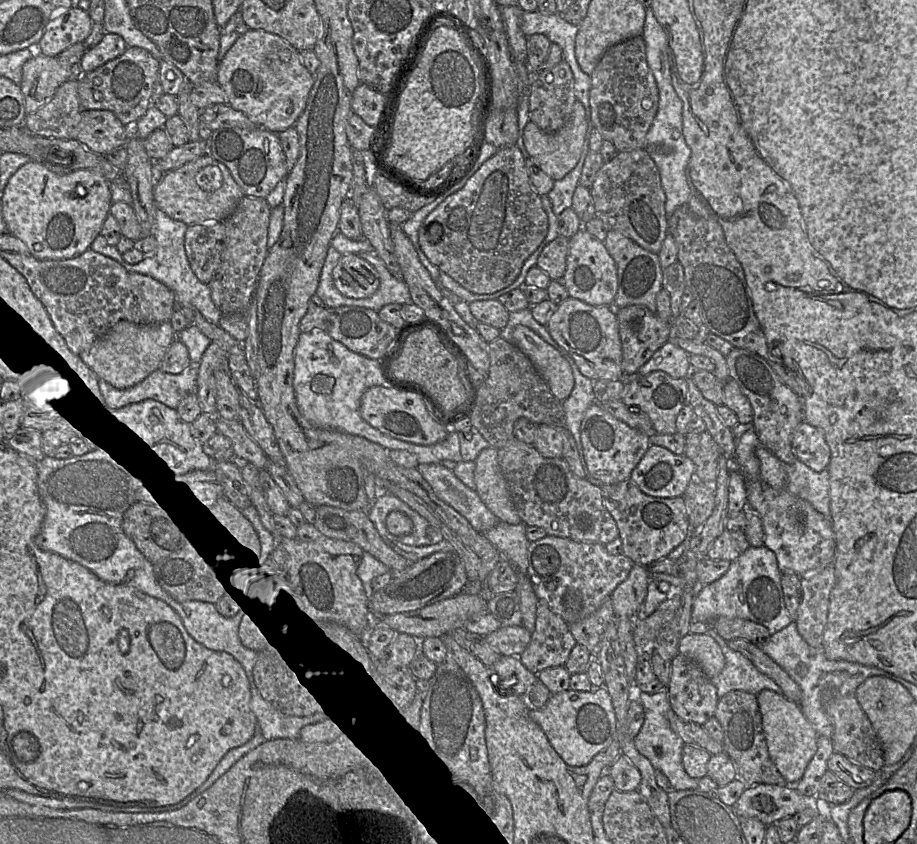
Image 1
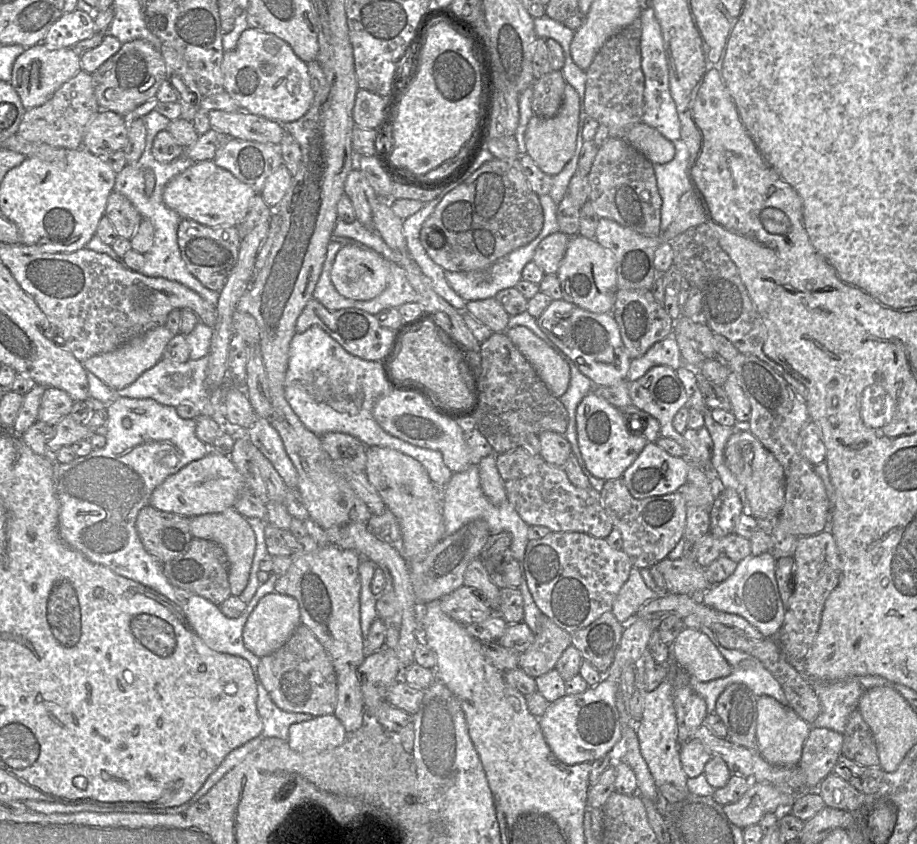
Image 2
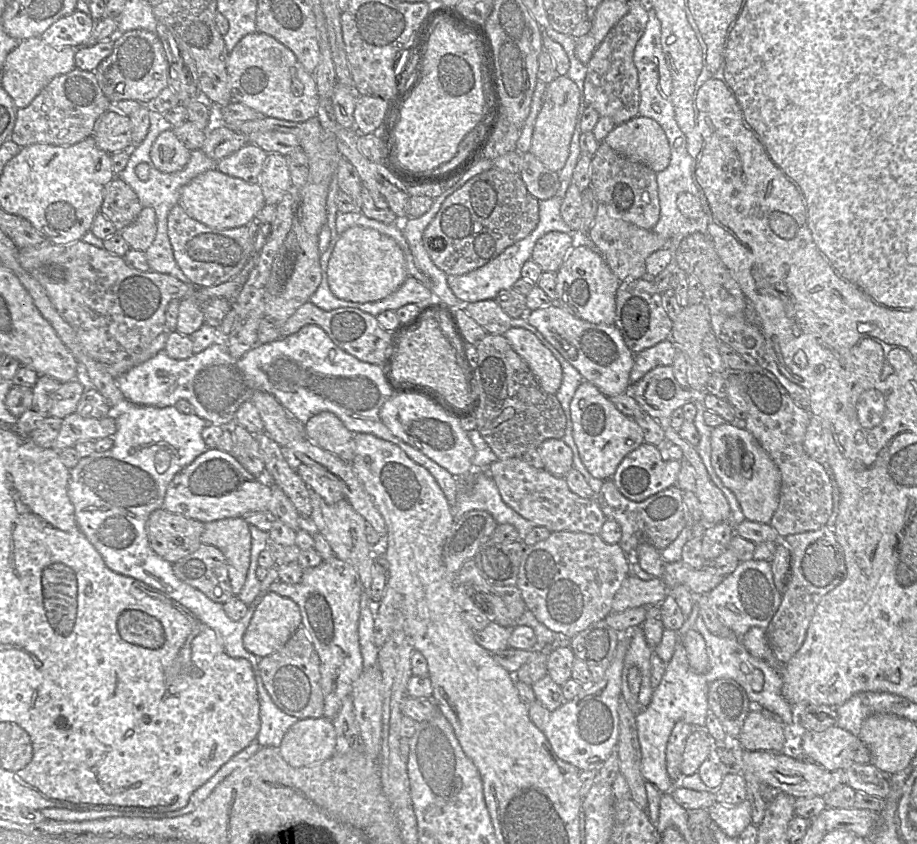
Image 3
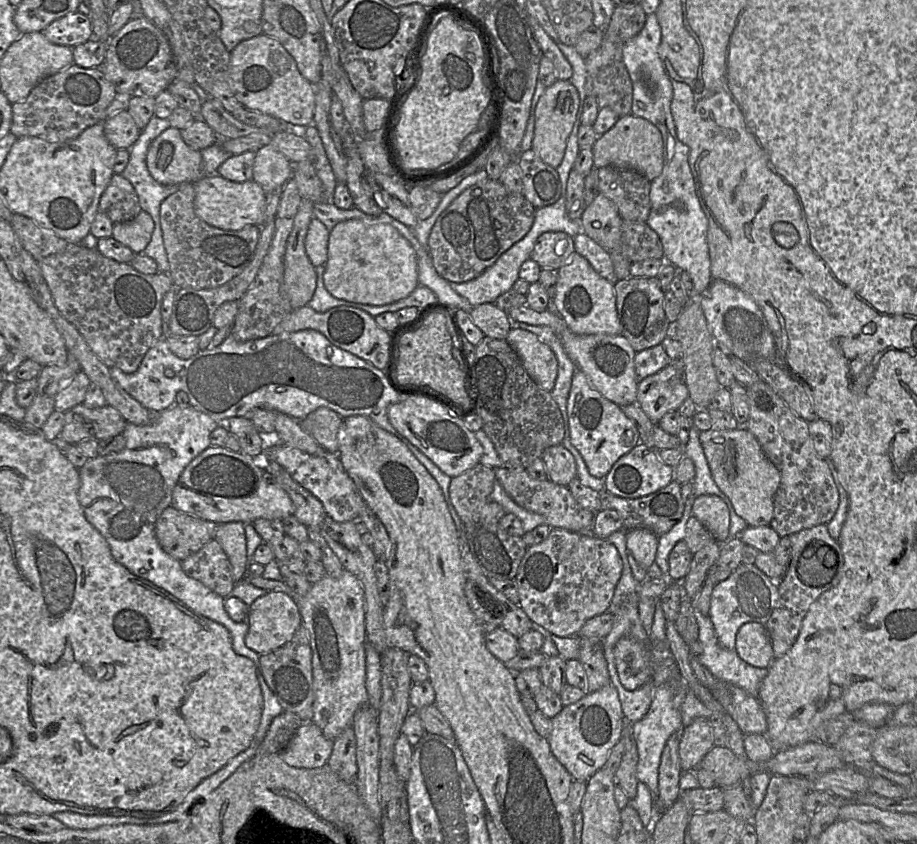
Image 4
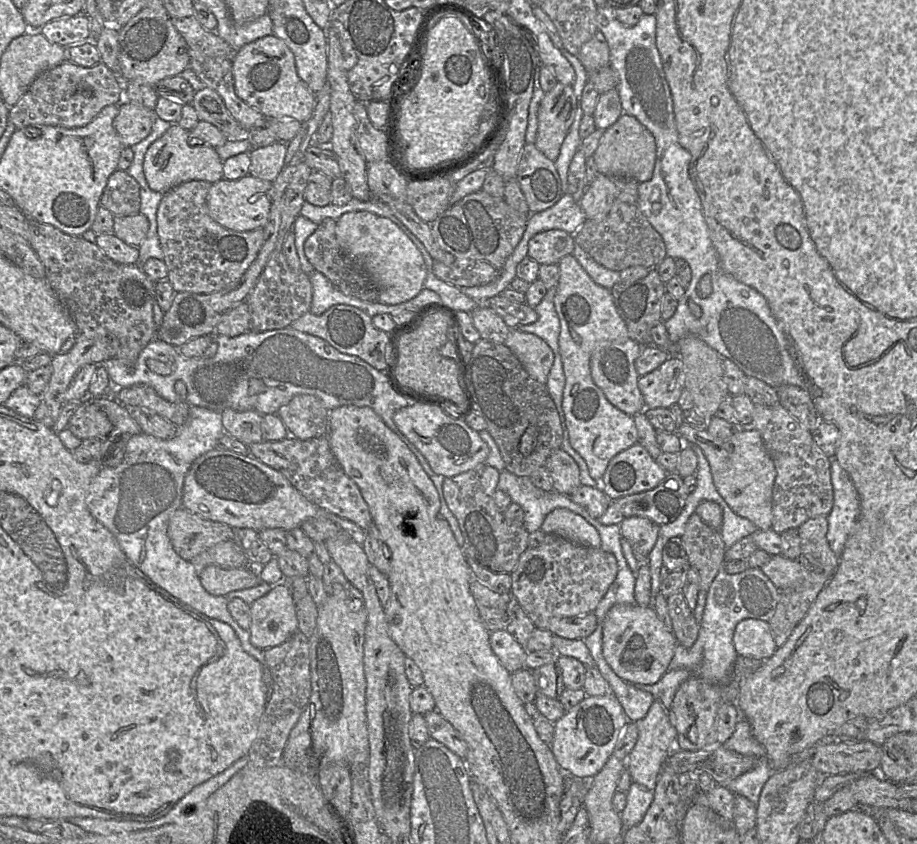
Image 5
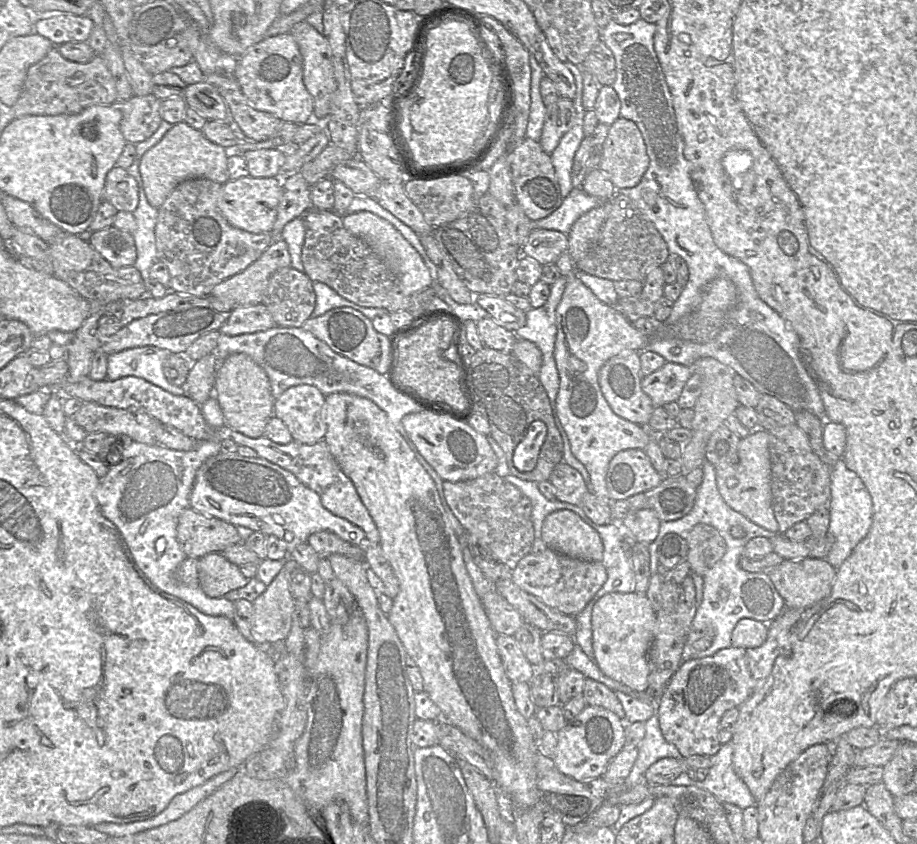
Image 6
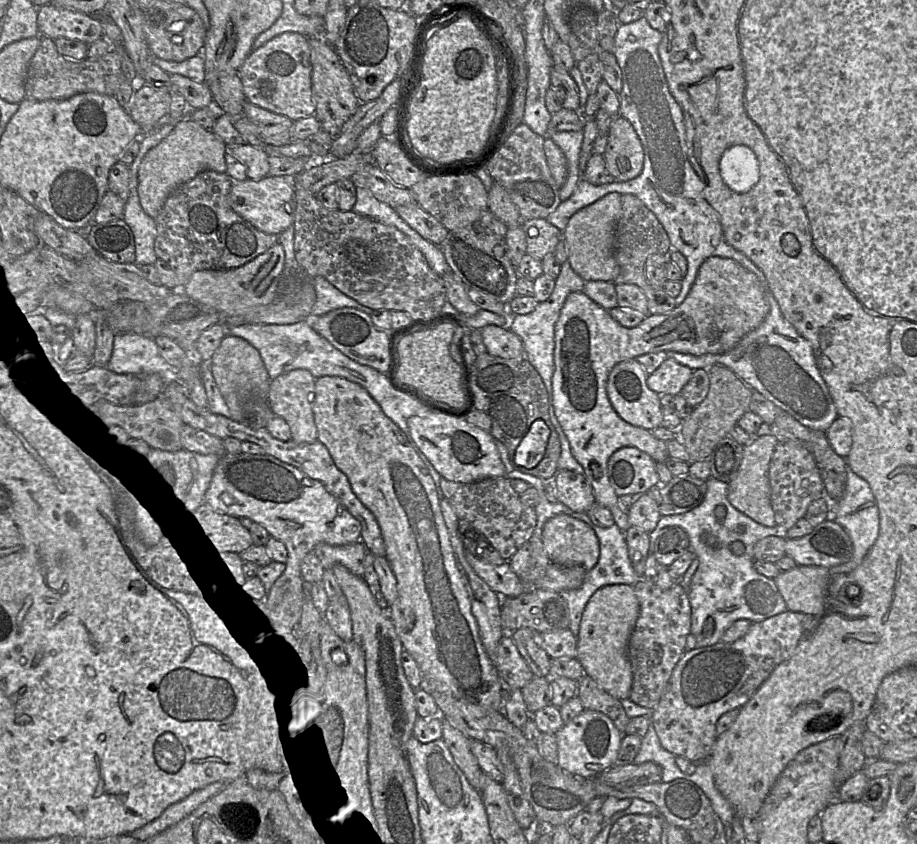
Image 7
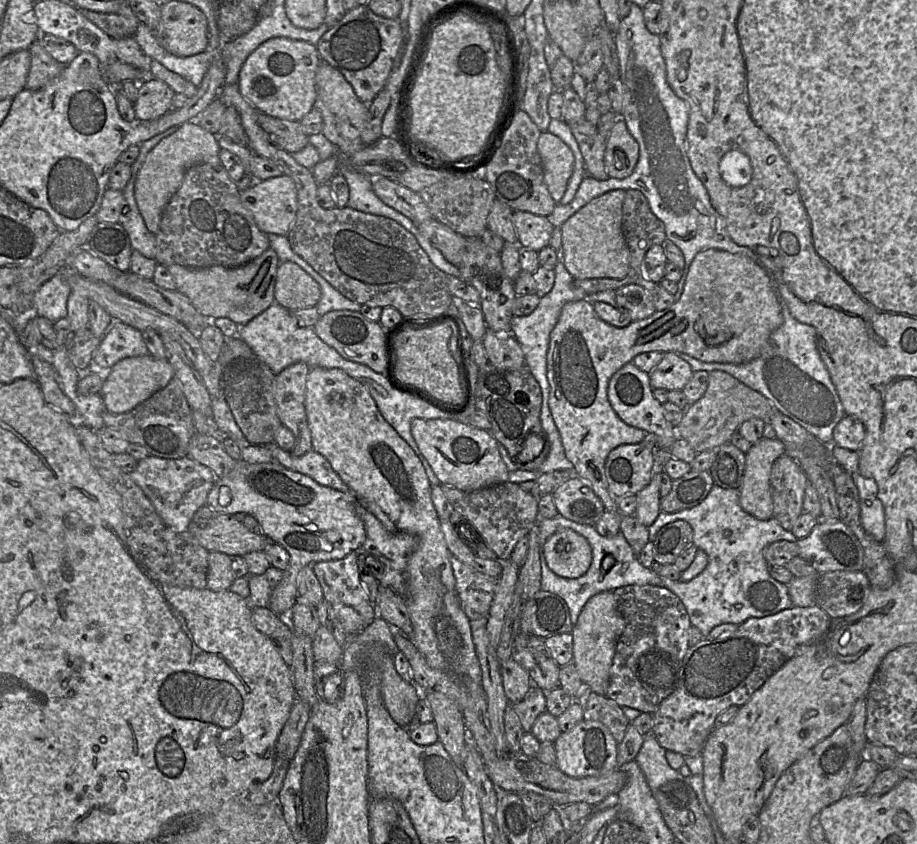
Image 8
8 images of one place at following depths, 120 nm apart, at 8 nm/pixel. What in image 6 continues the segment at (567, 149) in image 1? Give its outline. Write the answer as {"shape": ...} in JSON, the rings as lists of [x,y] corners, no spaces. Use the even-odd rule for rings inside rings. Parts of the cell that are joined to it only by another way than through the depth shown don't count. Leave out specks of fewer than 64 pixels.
{"shape":[[[560,97],[555,103],[546,106],[546,114],[539,143],[542,149],[551,154],[562,136],[575,124],[576,109],[572,99]]]}

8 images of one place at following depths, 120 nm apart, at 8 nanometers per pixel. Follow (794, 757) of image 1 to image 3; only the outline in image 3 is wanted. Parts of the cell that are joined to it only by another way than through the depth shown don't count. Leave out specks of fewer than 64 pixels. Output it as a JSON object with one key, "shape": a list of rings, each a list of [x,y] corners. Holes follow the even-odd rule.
{"shape":[[[766,709],[752,710],[742,727],[739,742],[749,751],[781,752],[786,725]]]}

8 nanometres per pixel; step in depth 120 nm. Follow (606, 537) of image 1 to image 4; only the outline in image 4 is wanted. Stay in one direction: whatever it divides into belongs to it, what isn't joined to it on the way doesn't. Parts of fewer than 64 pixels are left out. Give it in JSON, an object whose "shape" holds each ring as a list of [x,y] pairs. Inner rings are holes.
{"shape":[[[493,468],[495,478],[507,495],[522,508],[539,514],[544,518],[544,524],[550,528],[561,528],[580,534],[592,534],[595,514],[581,507],[573,498],[567,486],[553,483],[549,479],[536,480],[528,475],[526,469]]]}

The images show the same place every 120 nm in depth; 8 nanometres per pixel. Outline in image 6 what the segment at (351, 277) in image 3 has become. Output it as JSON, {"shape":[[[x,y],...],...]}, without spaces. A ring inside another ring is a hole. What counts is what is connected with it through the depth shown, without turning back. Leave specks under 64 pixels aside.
{"shape":[[[359,211],[344,215],[343,224],[351,234],[364,240],[387,264],[404,295],[412,295],[431,286],[432,278],[422,257],[390,222],[372,212]]]}

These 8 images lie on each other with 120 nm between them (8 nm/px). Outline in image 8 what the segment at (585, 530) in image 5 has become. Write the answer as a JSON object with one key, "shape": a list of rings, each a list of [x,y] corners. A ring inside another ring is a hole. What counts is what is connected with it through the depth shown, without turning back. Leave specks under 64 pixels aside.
{"shape":[[[559,529],[542,546],[548,567],[563,578],[585,574],[592,561],[592,549],[585,537],[571,529]]]}

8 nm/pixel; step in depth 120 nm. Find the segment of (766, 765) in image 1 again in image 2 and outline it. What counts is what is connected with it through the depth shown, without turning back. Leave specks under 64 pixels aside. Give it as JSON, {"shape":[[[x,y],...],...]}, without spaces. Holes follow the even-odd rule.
{"shape":[[[733,683],[719,695],[714,711],[727,729],[726,738],[753,751],[758,751],[757,698],[746,685]]]}

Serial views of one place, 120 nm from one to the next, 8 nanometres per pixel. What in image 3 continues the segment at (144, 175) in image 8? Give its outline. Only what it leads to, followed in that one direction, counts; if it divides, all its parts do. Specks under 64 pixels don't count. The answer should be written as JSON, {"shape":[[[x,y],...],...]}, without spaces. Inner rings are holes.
{"shape":[[[173,129],[159,134],[154,141],[150,158],[163,173],[173,173],[185,167],[190,159],[190,150],[176,137]]]}

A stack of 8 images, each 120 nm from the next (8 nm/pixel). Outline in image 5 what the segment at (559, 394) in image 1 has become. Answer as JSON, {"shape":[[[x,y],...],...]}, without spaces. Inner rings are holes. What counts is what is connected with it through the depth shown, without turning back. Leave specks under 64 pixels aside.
{"shape":[[[512,329],[505,340],[505,345],[518,358],[532,379],[546,384],[554,362],[554,353],[542,338]]]}

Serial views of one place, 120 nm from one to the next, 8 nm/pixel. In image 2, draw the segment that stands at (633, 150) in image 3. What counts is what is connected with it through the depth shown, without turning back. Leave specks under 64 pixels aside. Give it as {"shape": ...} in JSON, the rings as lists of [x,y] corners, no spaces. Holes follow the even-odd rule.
{"shape":[[[643,122],[632,126],[625,133],[625,137],[620,139],[626,140],[652,164],[666,164],[675,156],[675,147],[671,141]]]}

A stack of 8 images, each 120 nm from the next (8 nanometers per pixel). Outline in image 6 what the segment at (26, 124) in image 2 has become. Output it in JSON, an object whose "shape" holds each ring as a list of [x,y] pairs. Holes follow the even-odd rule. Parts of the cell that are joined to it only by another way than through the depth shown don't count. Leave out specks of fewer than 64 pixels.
{"shape":[[[53,46],[26,73],[23,88],[12,109],[15,118],[27,115],[74,115],[95,105],[112,105],[117,101],[114,79],[104,58],[96,54],[85,64],[69,61]]]}

